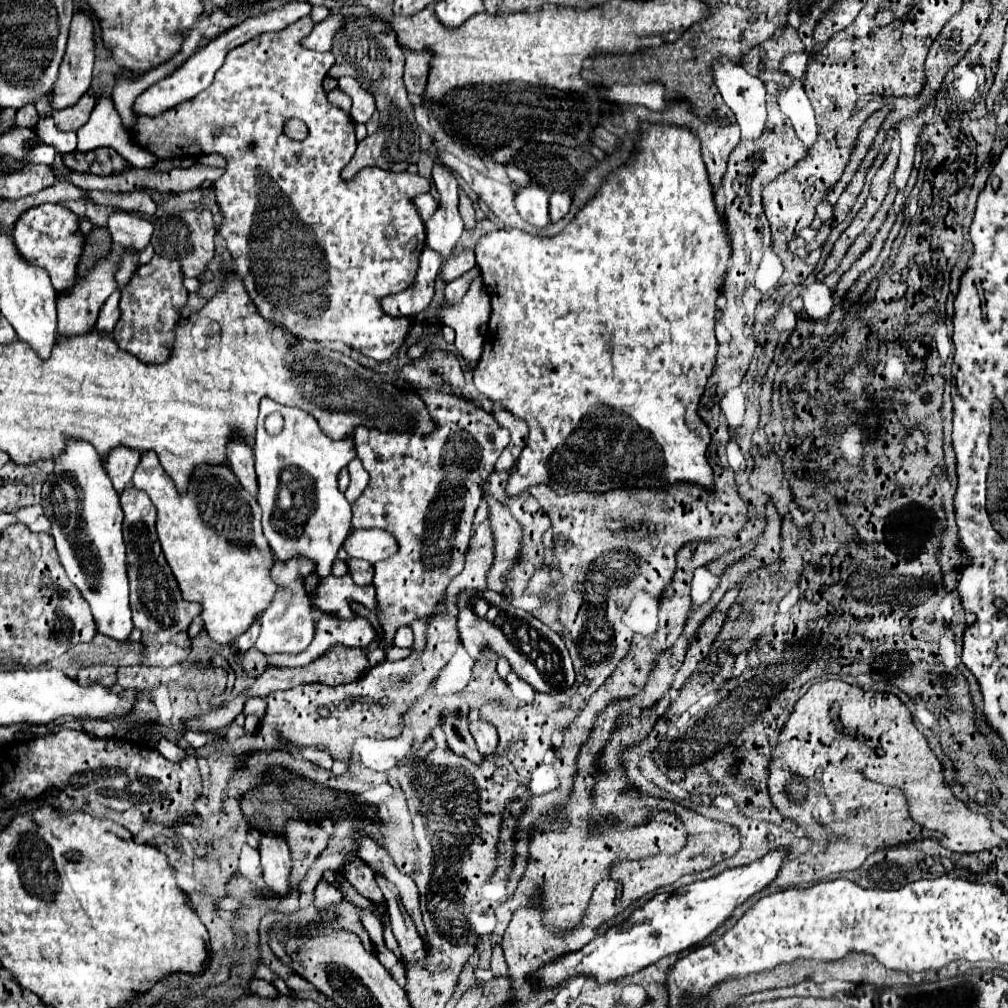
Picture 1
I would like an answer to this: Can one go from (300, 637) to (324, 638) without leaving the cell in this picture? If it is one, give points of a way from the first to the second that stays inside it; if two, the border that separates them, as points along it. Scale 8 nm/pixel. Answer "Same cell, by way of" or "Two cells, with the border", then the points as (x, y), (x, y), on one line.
Two cells, with the border (267, 656), (272, 654), (297, 654), (307, 649), (307, 647), (311, 644), (313, 637), (315, 636), (316, 624), (319, 622), (321, 613)

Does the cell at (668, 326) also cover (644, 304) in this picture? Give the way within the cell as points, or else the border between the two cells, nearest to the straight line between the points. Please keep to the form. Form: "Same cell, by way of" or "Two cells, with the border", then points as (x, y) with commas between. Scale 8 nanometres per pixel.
Same cell, by way of (655, 317)

